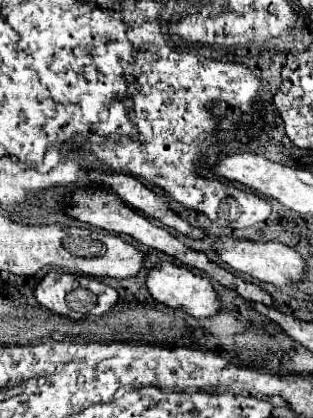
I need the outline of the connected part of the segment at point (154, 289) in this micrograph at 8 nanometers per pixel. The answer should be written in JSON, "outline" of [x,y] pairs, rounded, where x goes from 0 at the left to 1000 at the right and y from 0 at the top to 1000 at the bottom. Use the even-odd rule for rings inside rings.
{"outline":[[[508,627],[508,632],[495,632],[470,651],[463,684],[470,684],[476,703],[502,722],[514,722],[527,732],[546,732],[546,737],[578,737],[585,746],[597,746],[604,756],[623,756],[623,761],[668,761],[668,756],[681,756],[700,742],[693,708],[687,708],[687,694],[681,694],[674,675],[661,665],[623,660],[610,646],[559,636],[546,627]]]}

